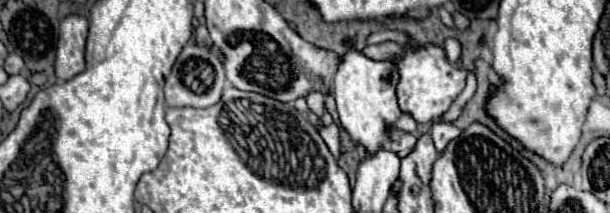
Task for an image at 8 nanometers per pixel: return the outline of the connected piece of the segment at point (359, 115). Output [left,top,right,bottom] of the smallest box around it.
[334,40,402,152]

